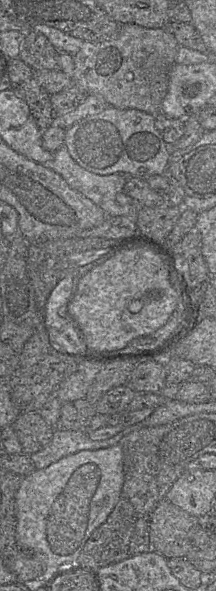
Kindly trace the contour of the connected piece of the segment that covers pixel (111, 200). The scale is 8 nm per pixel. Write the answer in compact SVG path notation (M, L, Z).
M65 145L53 153L53 158L40 163L58 173L74 190L90 199L108 216L136 218L140 205L135 201L125 205L116 202L116 195L123 192L128 177L121 174L98 175L81 167L69 154Z

